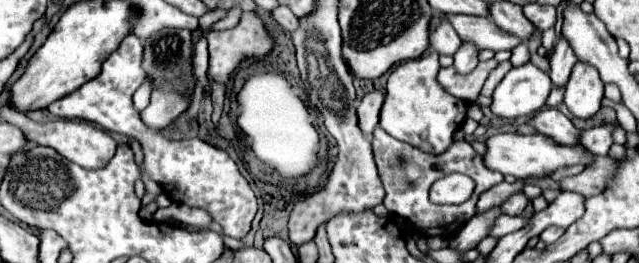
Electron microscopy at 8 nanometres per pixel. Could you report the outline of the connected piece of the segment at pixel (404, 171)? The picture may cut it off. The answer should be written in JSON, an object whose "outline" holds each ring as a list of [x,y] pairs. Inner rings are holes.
{"outline":[[[375,129],[375,133],[373,133],[373,157],[375,157],[379,177],[383,181],[385,193],[387,193],[385,195],[387,211],[405,219],[419,233],[425,231],[427,237],[429,235],[451,235],[451,233],[455,233],[465,221],[469,221],[475,215],[475,203],[477,203],[479,195],[503,181],[501,173],[493,173],[493,171],[485,169],[483,157],[479,153],[475,153],[475,149],[467,141],[457,141],[445,153],[431,155],[431,153],[423,153],[423,151],[411,147],[409,143],[397,141],[389,133],[385,133],[383,129]],[[455,171],[465,173],[475,181],[473,195],[461,205],[433,205],[427,197],[431,183],[437,181],[439,177],[445,177],[447,173],[455,173]]]}

